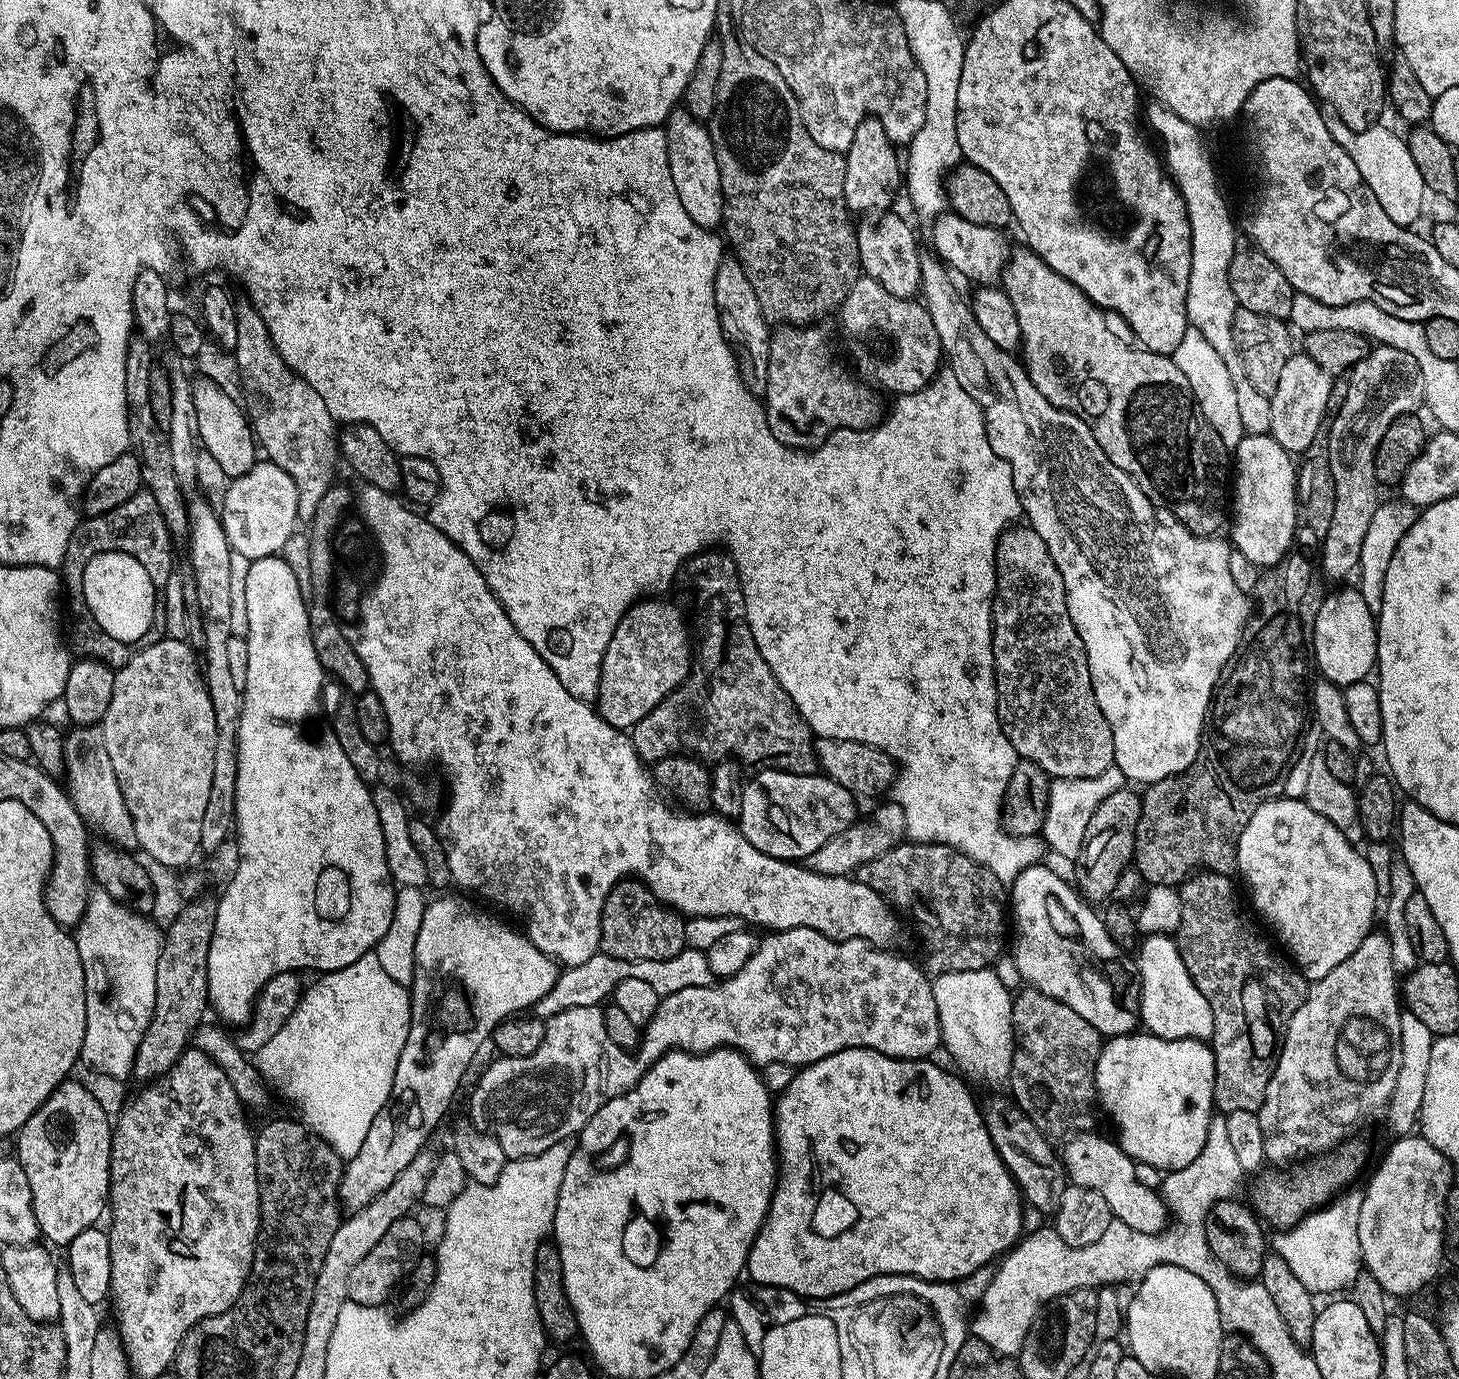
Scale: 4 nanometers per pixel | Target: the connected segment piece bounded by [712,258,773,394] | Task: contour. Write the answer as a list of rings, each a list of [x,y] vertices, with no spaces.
[[[721,259],[718,274],[712,281],[712,302],[718,310],[723,335],[738,353],[739,375],[753,393],[763,393],[773,333],[770,331],[768,320],[762,314],[762,306],[754,294],[754,288],[750,286],[750,278],[746,278],[746,270],[740,265],[739,260]]]

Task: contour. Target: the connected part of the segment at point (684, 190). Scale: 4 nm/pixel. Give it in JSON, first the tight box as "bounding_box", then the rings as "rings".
{"bounding_box":[666,110,724,230],"rings":[[[677,110],[666,121],[666,135],[670,178],[672,188],[678,190],[680,205],[694,218],[697,228],[712,230],[724,219],[724,195],[711,131],[686,110]]]}

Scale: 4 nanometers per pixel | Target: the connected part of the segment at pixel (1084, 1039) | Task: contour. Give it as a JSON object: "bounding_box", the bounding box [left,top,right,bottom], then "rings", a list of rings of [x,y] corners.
{"bounding_box":[1007,986,1102,1141],"rings":[[[1027,986],[1021,987],[1021,992],[1018,991],[1015,993],[1014,999],[1012,1001],[1012,1031],[1014,1033],[1014,1043],[1012,1046],[1012,1069],[1010,1070],[1010,1074],[1008,1075],[1007,1083],[1009,1085],[1012,1084],[1012,1093],[1010,1093],[1011,1099],[1014,1101],[1014,1103],[1019,1106],[1024,1113],[1030,1118],[1030,1122],[1034,1122],[1034,1126],[1038,1126],[1038,1130],[1046,1137],[1051,1138],[1053,1141],[1060,1140],[1063,1141],[1065,1138],[1071,1137],[1073,1134],[1079,1134],[1082,1132],[1090,1132],[1093,1131],[1097,1126],[1096,1124],[1096,1112],[1098,1113],[1098,1097],[1096,1095],[1096,1067],[1098,1066],[1098,1058],[1100,1057],[1100,1049],[1102,1047],[1102,1037],[1100,1035],[1100,1032],[1098,1030],[1094,1030],[1094,1026],[1091,1026],[1091,1028],[1088,1028],[1087,1024],[1084,1024],[1086,1021],[1086,1018],[1082,1018],[1082,1014],[1074,1014],[1074,1010],[1070,1010],[1070,1006],[1066,1006],[1062,1002],[1058,1002],[1054,998],[1050,998],[1046,994],[1042,994],[1038,991],[1036,988],[1030,988]]]}

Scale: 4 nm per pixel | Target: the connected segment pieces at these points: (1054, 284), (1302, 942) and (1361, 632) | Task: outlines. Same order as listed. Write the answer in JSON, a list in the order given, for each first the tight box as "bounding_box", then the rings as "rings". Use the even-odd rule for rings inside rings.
[{"bounding_box":[1002,247,1230,536],"rings":[[[1019,247],[1011,249],[1010,259],[1004,266],[1002,291],[1010,298],[1010,302],[1014,302],[1014,314],[1018,314],[1019,351],[1024,352],[1022,368],[1027,379],[1054,407],[1073,412],[1079,420],[1084,420],[1086,426],[1090,426],[1098,446],[1102,446],[1106,458],[1110,458],[1110,462],[1114,462],[1114,466],[1118,466],[1118,470],[1126,470],[1126,474],[1130,474],[1134,478],[1134,482],[1142,490],[1142,494],[1146,494],[1146,498],[1150,498],[1150,502],[1155,504],[1157,509],[1164,511],[1165,508],[1172,515],[1169,517],[1175,523],[1185,524],[1195,536],[1216,536],[1223,524],[1225,527],[1226,509],[1230,504],[1230,449],[1222,442],[1222,438],[1218,438],[1218,434],[1214,434],[1214,430],[1204,420],[1200,407],[1196,405],[1194,394],[1190,390],[1190,382],[1186,382],[1186,374],[1182,374],[1182,370],[1178,370],[1171,355],[1163,352],[1151,352],[1148,348],[1134,342],[1132,329],[1119,316],[1109,314],[1105,309],[1097,308],[1071,282],[1062,278],[1054,270],[1050,270],[1050,266],[1046,266],[1046,262],[1042,262],[1042,258],[1035,256],[1031,248]]]},{"bounding_box":[1236,798,1378,982],"rings":[[[1287,798],[1268,800],[1262,806],[1258,806],[1258,810],[1254,810],[1254,818],[1250,818],[1250,822],[1242,830],[1242,838],[1238,842],[1236,867],[1239,874],[1244,875],[1244,880],[1248,883],[1248,892],[1252,895],[1252,904],[1272,923],[1273,934],[1284,943],[1285,949],[1283,948],[1283,951],[1290,957],[1296,971],[1309,982],[1326,978],[1326,974],[1330,974],[1330,970],[1334,970],[1334,966],[1346,962],[1346,958],[1350,958],[1350,954],[1354,954],[1354,950],[1358,950],[1358,946],[1362,946],[1362,942],[1367,938],[1369,932],[1373,931],[1372,919],[1375,916],[1377,919],[1378,916],[1378,908],[1376,912],[1376,872],[1372,869],[1371,862],[1359,851],[1361,849],[1357,845],[1351,844],[1338,826],[1334,826],[1333,822],[1312,810],[1304,800]]]},{"bounding_box":[1312,588,1377,688],"rings":[[[1344,588],[1331,594],[1327,593],[1320,603],[1315,615],[1314,634],[1312,635],[1312,658],[1318,664],[1318,670],[1327,683],[1345,688],[1354,682],[1367,679],[1375,669],[1377,660],[1377,634],[1374,610],[1366,604],[1366,600],[1358,588]]]}]

